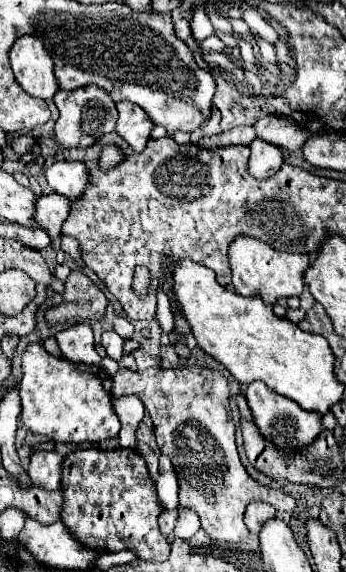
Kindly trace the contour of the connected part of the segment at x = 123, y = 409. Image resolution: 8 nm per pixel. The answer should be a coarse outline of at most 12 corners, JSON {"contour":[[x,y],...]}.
{"contour":[[136,395],[112,401],[122,423],[118,443],[136,449],[134,433],[144,417]]}

